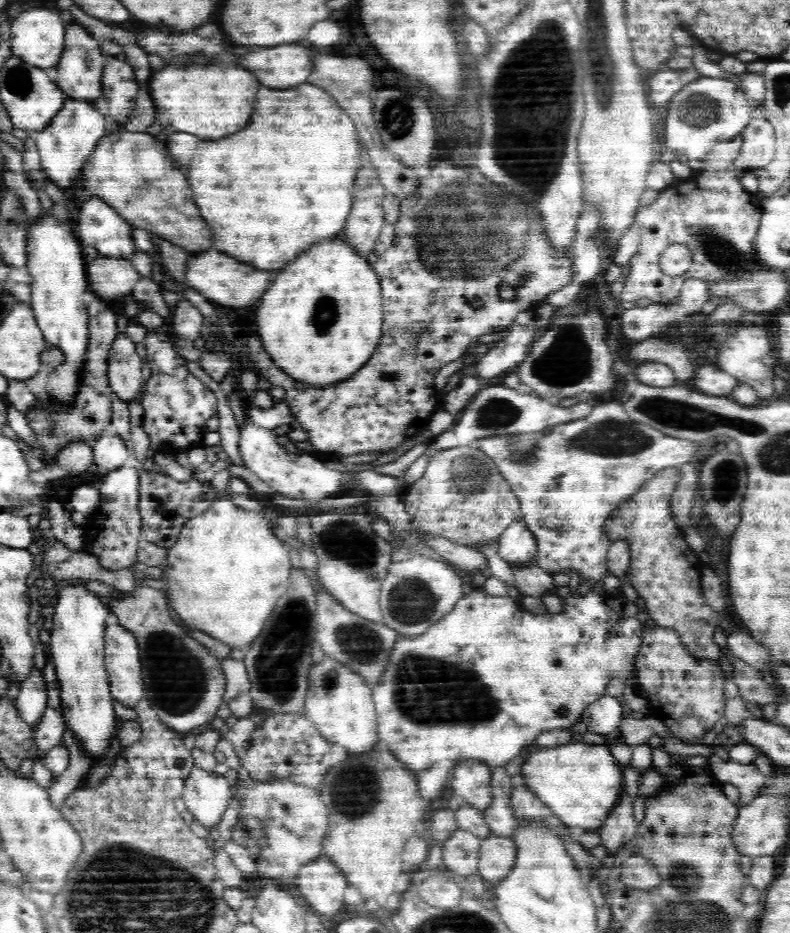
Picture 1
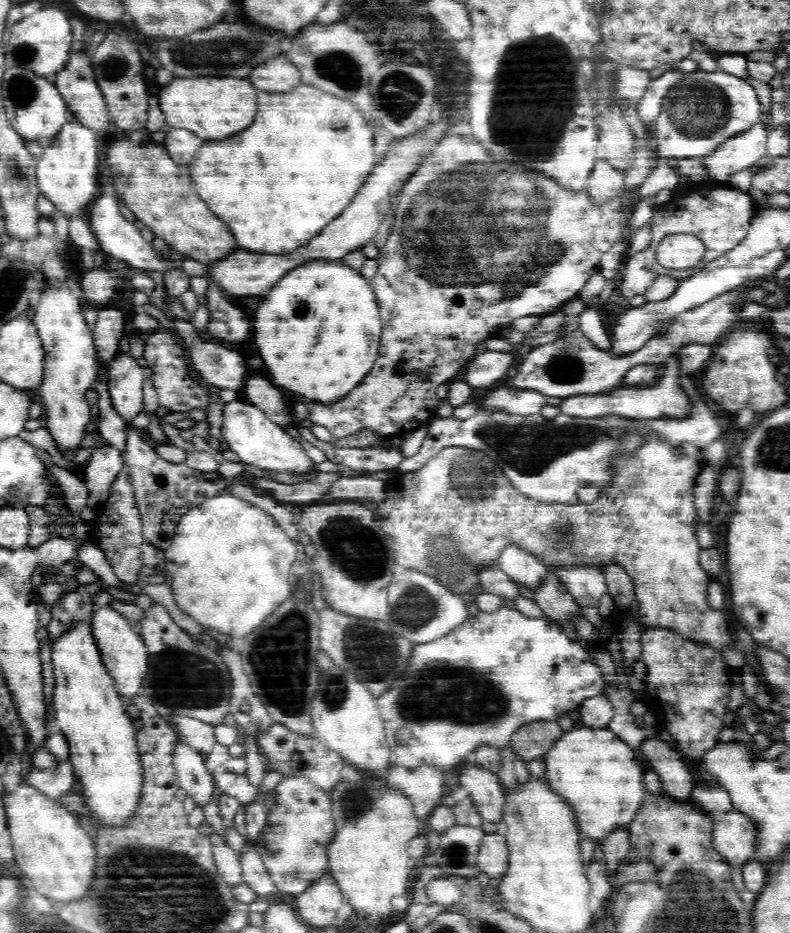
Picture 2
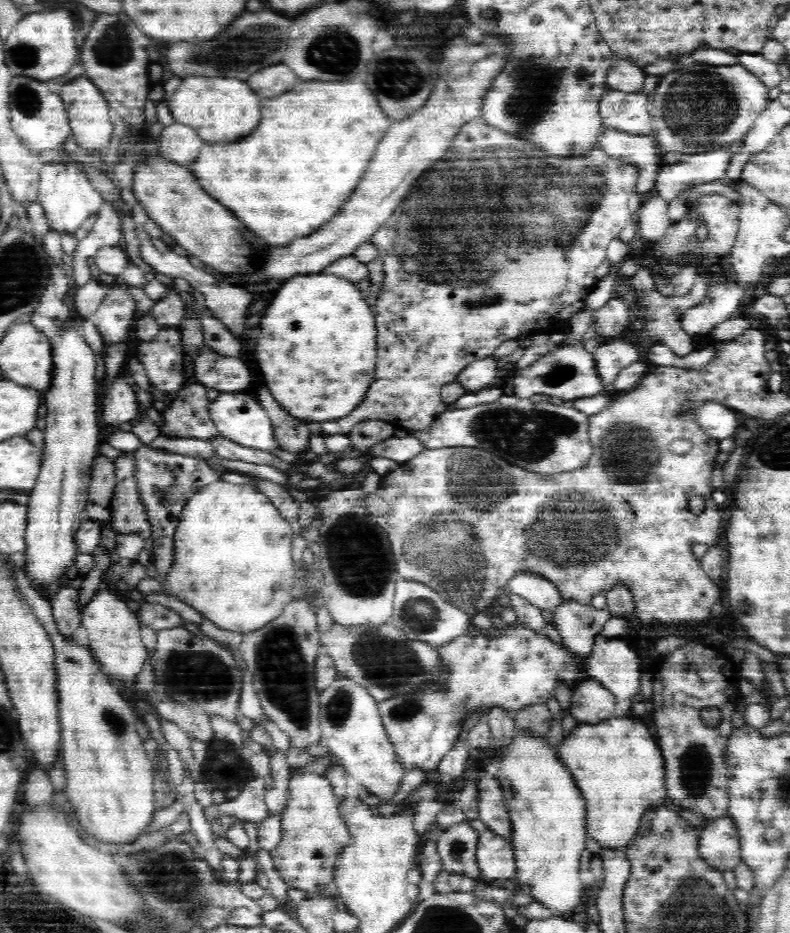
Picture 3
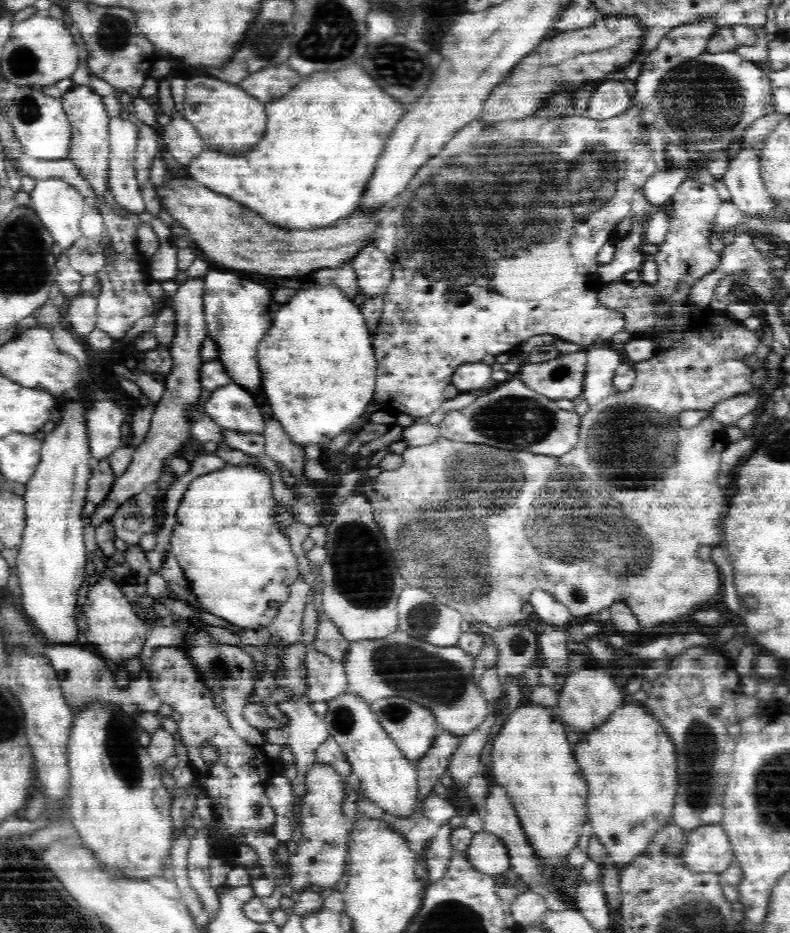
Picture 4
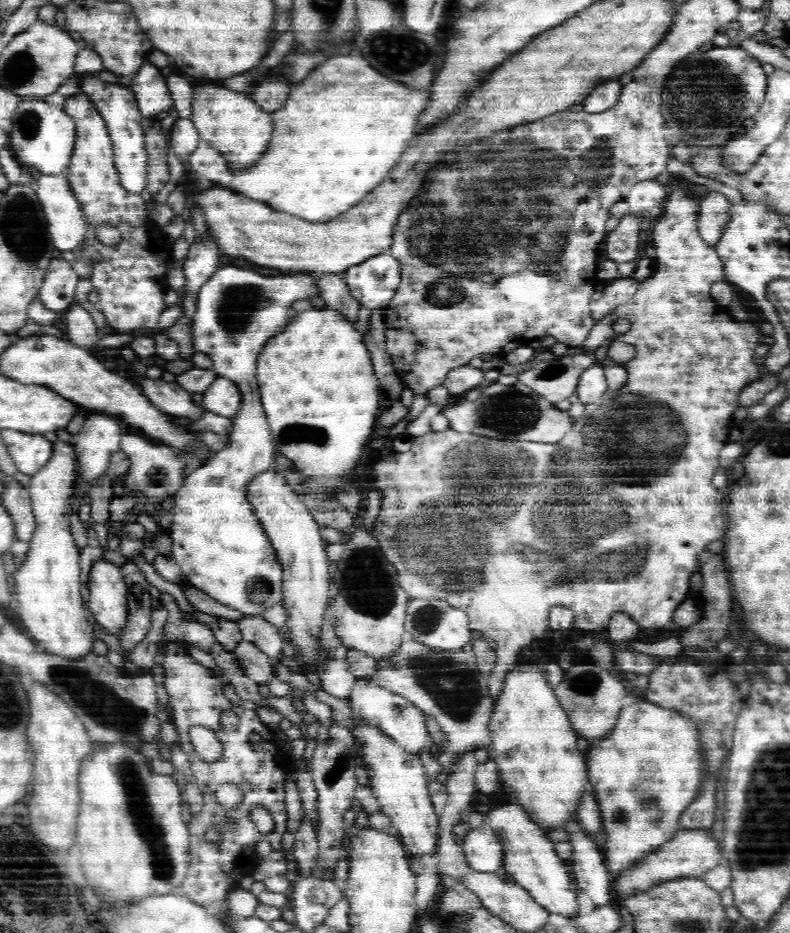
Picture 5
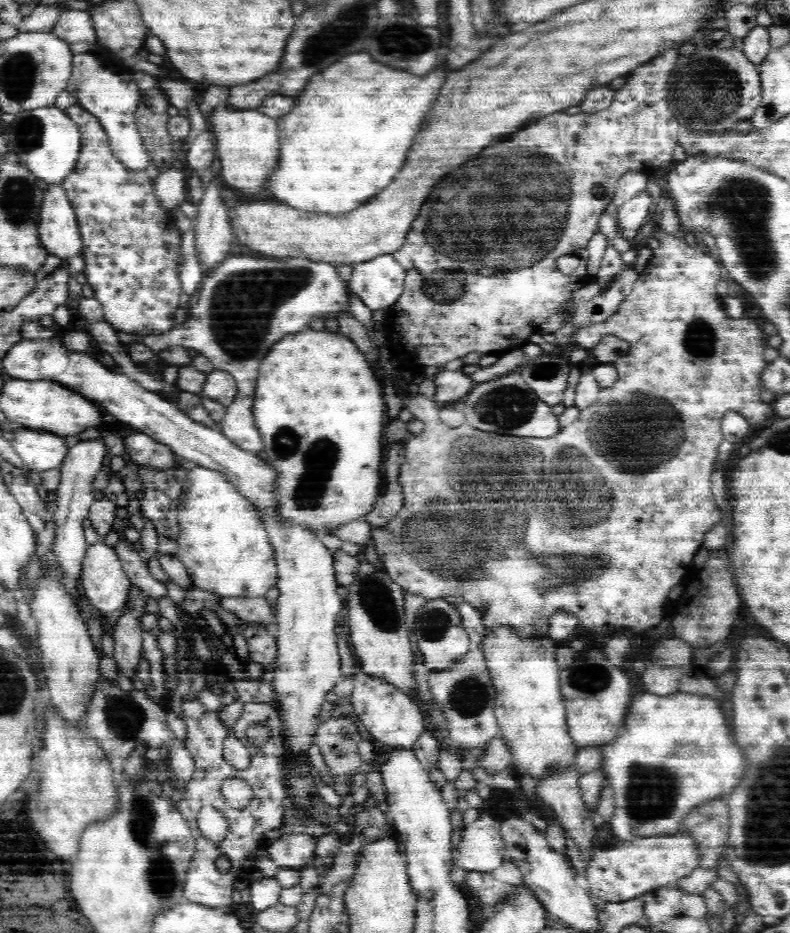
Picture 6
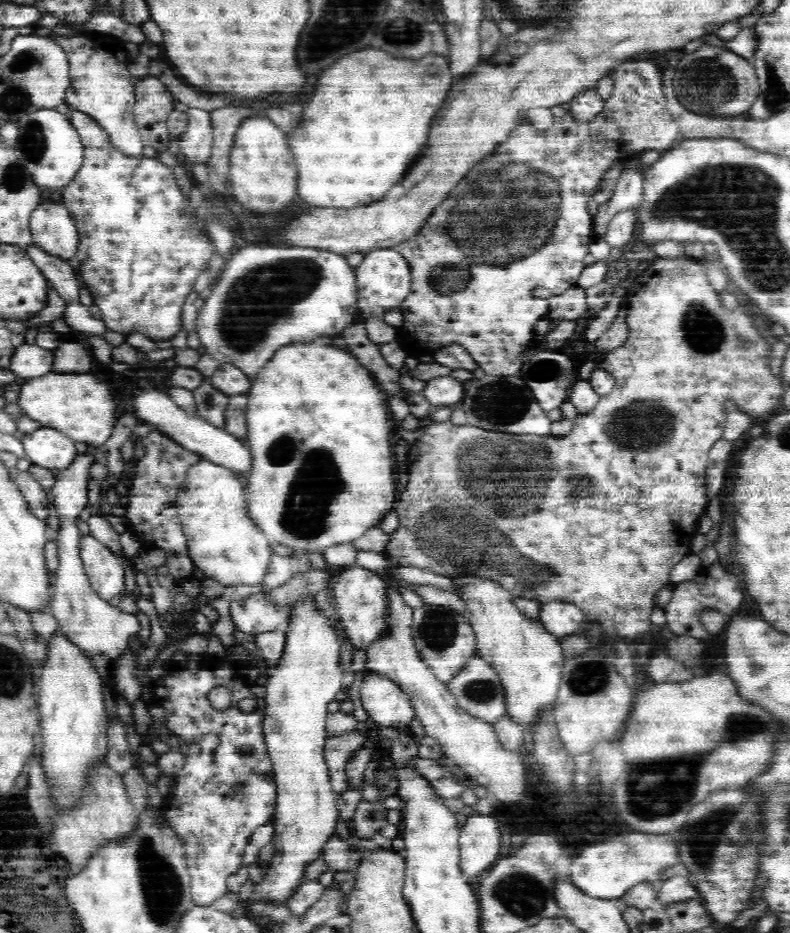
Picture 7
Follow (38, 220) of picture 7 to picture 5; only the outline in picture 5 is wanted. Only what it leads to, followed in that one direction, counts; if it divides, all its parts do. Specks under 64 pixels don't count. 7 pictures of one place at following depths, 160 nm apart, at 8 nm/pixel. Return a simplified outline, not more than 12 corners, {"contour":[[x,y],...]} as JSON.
{"contour":[[66,174],[35,181],[53,246],[82,246],[89,228]]}

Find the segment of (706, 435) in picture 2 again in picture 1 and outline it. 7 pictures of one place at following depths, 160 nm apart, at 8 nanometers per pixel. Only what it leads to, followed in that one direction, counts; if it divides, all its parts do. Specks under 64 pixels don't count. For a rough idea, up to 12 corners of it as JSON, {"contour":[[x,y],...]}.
{"contour":[[618,399],[478,437],[550,574],[609,572],[605,518],[700,448]]}

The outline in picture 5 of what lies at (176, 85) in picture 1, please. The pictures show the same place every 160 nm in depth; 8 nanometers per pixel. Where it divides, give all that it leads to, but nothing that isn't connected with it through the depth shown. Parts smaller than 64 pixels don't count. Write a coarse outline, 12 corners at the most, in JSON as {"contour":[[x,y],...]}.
{"contour":[[200,84],[190,120],[240,174],[271,146],[270,113]]}

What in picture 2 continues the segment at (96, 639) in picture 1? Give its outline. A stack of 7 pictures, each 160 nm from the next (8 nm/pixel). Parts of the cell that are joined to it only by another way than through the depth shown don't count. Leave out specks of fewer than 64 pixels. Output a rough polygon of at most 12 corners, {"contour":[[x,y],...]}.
{"contour":[[90,631],[52,649],[55,728],[85,810],[124,828],[138,731]]}

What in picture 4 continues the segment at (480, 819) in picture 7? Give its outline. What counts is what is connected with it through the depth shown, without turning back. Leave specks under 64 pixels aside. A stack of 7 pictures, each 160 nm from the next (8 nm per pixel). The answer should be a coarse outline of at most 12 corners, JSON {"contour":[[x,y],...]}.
{"contour":[[475,833],[466,856],[480,872],[511,874],[495,834]]}

